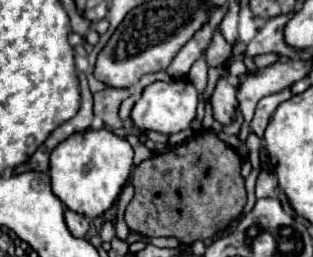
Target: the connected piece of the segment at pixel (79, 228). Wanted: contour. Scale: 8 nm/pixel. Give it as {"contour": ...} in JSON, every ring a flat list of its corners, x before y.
{"contour":[[66,208,64,218,66,218,66,224,68,224,68,230,70,230,76,238,86,236,86,232,88,232,88,218,86,218,84,214,78,214,78,212,72,212,72,210]]}

